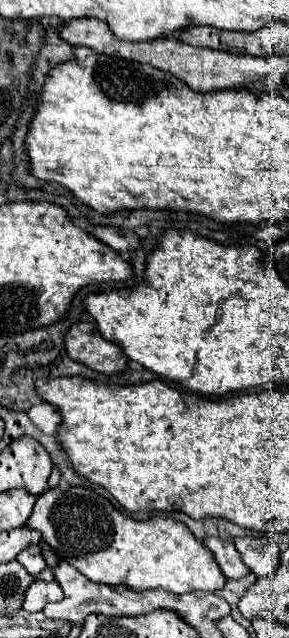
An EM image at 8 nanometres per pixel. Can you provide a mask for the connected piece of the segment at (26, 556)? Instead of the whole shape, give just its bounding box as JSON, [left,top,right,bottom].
[17,545,45,575]

